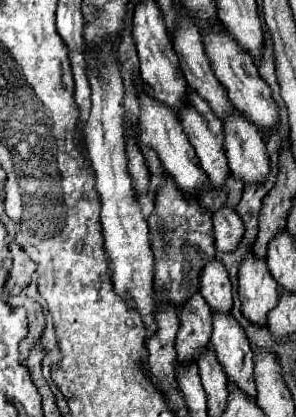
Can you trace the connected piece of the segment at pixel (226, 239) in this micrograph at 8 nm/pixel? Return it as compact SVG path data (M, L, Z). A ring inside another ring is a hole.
M223 205L213 215L213 235L217 251L233 251L243 237L243 221L231 205Z

